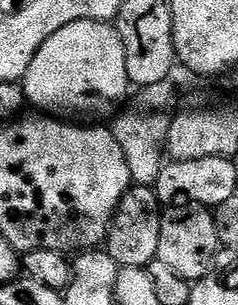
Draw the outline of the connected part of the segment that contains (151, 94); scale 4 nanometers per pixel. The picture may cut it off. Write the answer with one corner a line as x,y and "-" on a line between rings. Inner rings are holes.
166,80
142,86
136,92
139,94
135,98
132,96
114,118
116,121
115,125
113,124
113,132
117,143
121,143
121,151
125,151
125,163
129,163
131,180
135,185
154,186
163,170
169,127
173,123
177,108
175,89
171,84
170,80

